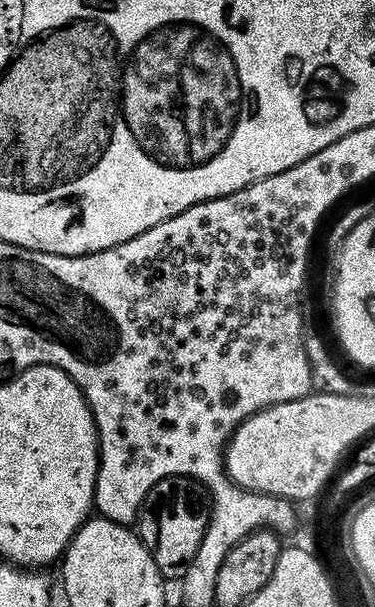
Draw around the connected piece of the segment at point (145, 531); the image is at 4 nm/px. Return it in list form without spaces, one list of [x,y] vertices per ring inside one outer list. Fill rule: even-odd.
[[[182,474],[157,480],[157,484],[153,484],[137,515],[137,533],[153,556],[157,568],[163,573],[164,579],[182,579],[187,566],[197,556],[197,548],[201,548],[208,513],[208,491],[203,483],[196,482],[194,478]]]

